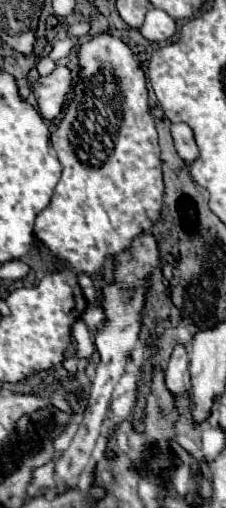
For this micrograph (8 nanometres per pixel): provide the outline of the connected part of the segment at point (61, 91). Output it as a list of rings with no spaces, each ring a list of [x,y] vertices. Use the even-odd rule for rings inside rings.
[[[57,66],[47,76],[39,76],[33,86],[39,114],[45,120],[53,120],[61,112],[61,106],[69,90],[71,90],[71,72],[65,66]]]

